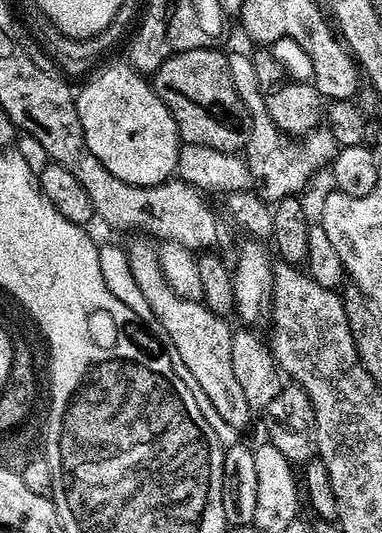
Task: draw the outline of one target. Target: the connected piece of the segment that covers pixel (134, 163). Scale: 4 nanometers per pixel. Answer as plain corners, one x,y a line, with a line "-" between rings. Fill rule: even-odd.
127,63
104,69
81,93
75,94
78,119
86,135
86,147
94,151
94,159
122,183
131,185
162,185
176,173
182,146
180,132
162,99
152,90
149,78
141,75

